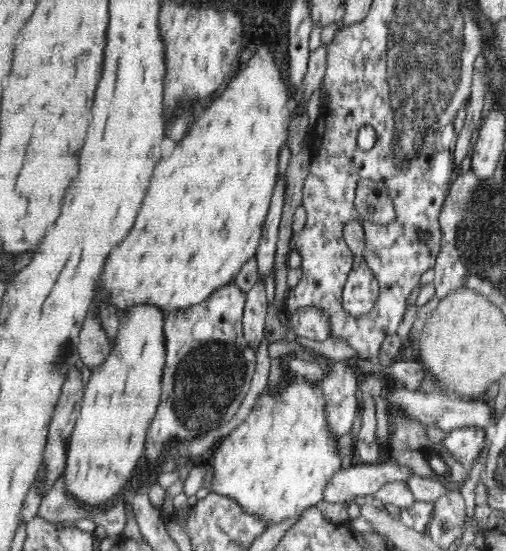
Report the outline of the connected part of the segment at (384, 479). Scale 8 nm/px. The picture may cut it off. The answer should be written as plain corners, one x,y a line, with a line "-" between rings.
389,459
387,462
379,462
376,464
359,464
352,463
351,465
345,465
340,469
331,479
326,483
323,500
326,502
347,502
352,506
352,500
363,496
369,501
374,502
374,494
377,490
380,490
386,483
392,481
402,481
406,483
408,478
412,478
414,473
408,469
408,467
400,466
394,459

